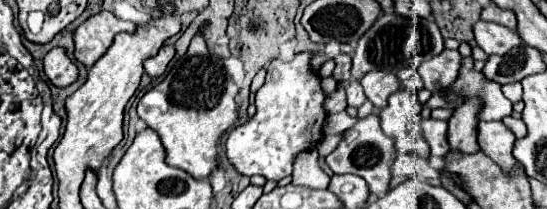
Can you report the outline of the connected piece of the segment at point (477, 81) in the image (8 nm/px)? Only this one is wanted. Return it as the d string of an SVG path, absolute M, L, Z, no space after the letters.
M471 56L463 58L459 78L445 90L445 96L449 102L477 98L481 102L479 120L501 120L513 112L513 104L503 96L499 82L491 82L481 70L475 70Z

